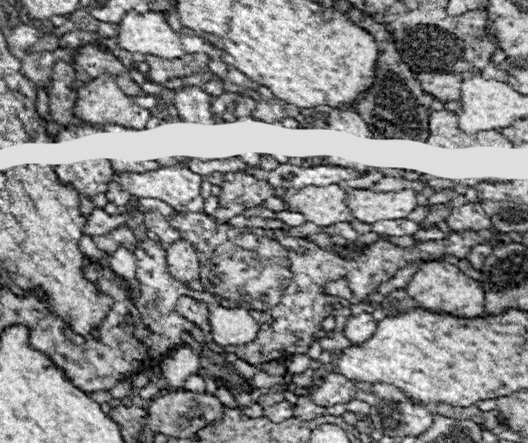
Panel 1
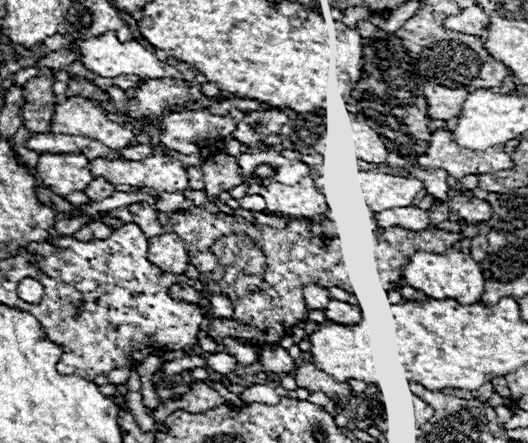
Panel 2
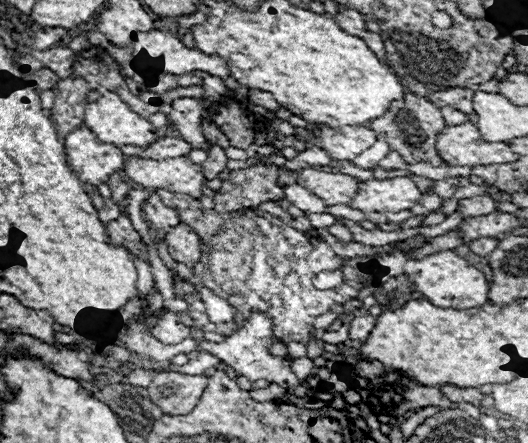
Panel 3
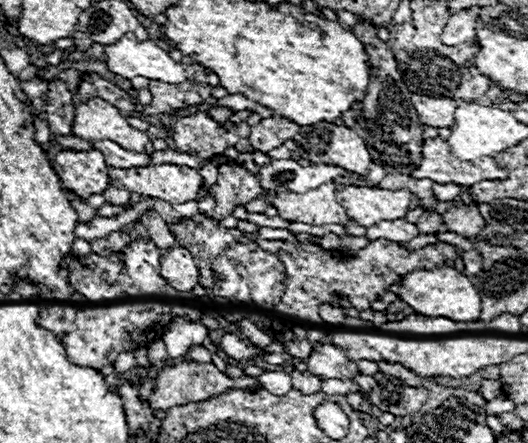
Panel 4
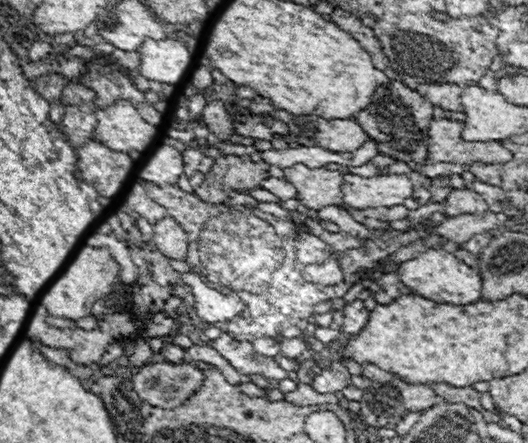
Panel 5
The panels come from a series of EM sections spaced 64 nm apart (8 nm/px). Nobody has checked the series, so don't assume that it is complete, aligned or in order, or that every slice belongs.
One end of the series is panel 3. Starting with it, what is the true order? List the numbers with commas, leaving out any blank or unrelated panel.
3, 5, 1, 4, 2

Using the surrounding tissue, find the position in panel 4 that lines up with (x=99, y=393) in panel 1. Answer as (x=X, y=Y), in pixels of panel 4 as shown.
(x=99, y=368)

